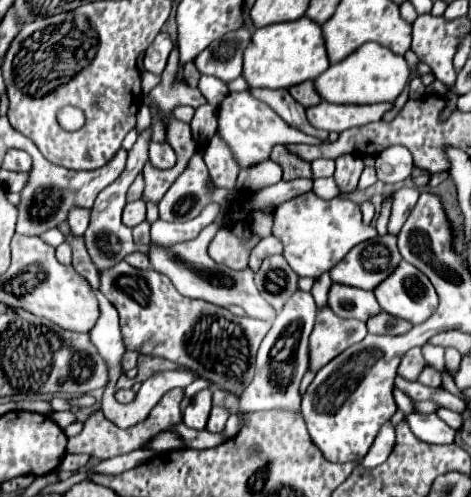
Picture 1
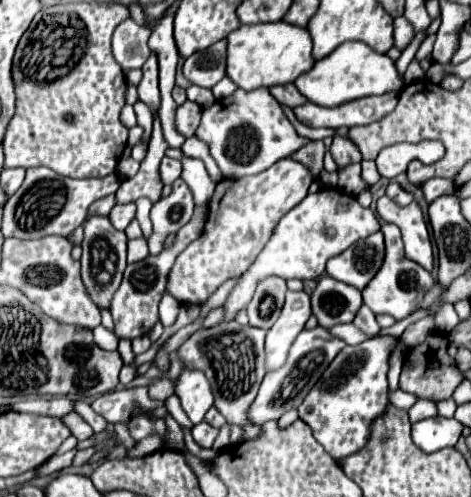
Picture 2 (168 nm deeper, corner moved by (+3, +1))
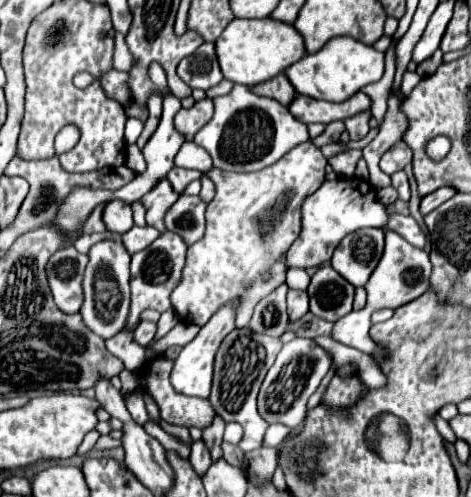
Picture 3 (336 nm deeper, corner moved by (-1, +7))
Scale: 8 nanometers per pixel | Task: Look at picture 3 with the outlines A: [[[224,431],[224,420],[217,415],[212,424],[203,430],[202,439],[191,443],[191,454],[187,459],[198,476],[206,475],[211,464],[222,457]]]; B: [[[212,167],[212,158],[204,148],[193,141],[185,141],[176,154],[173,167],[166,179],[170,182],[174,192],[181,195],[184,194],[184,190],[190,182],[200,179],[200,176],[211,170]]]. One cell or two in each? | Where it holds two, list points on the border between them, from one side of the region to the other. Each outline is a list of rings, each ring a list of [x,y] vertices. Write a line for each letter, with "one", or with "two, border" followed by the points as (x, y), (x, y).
A: two, border (201, 439), (208, 449), (212, 463)
B: two, border (173, 167), (193, 168), (203, 173)

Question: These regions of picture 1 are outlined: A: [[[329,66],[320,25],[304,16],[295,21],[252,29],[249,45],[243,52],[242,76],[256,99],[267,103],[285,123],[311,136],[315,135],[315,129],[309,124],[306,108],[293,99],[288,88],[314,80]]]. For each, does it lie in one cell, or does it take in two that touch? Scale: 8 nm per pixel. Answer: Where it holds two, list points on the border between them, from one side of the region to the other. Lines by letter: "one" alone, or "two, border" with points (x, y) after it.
A: two, border (252, 88), (283, 87), (287, 89)

